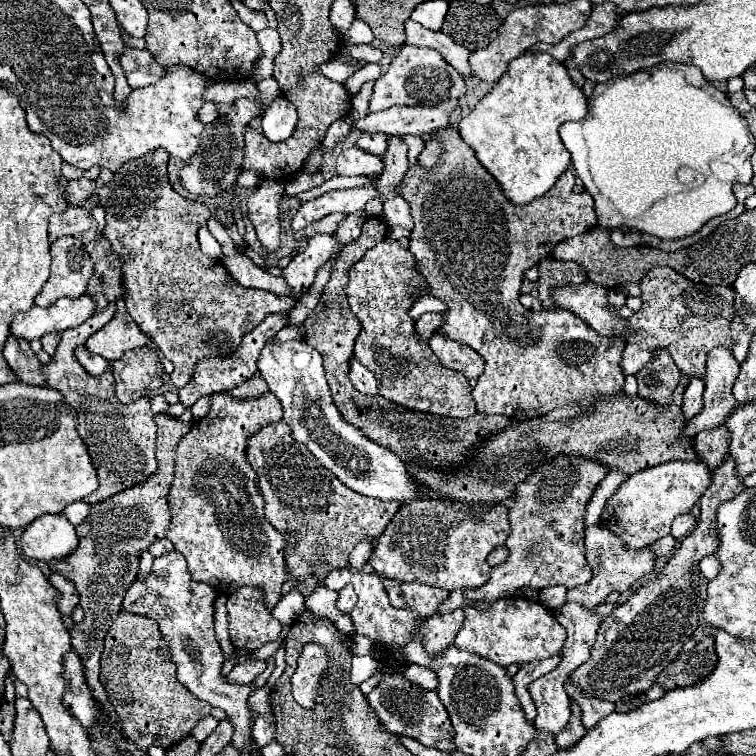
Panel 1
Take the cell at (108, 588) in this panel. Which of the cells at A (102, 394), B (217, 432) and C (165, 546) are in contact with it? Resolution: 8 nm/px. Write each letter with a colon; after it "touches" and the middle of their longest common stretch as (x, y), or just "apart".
A: touches (135, 483)
B: touches (173, 479)
C: touches (155, 540)

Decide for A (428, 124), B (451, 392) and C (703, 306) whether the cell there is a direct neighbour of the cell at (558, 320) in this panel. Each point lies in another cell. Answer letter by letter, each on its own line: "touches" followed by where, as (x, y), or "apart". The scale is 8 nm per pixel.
A: touches (436, 130)
B: touches (414, 261)
C: touches (621, 358)

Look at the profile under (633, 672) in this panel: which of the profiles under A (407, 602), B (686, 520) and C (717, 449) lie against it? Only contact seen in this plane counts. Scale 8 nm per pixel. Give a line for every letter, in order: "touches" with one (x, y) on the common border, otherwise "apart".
A: apart
B: touches (691, 531)
C: touches (720, 464)

